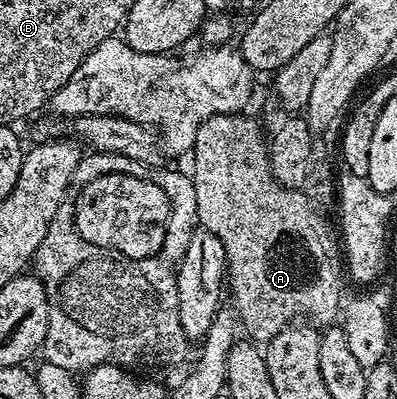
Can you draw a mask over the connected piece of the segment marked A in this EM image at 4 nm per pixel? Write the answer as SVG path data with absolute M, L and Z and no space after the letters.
M245 112L216 114L198 128L191 151L191 177L199 203L200 229L219 236L225 249L227 282L233 288L240 325L254 343L267 344L298 320L329 324L336 319L333 318L336 314L338 317L343 306L343 254L334 231L332 234L328 224L317 215L320 214L318 207L313 205L304 189L292 190L275 180L269 163L267 134L247 115Z

